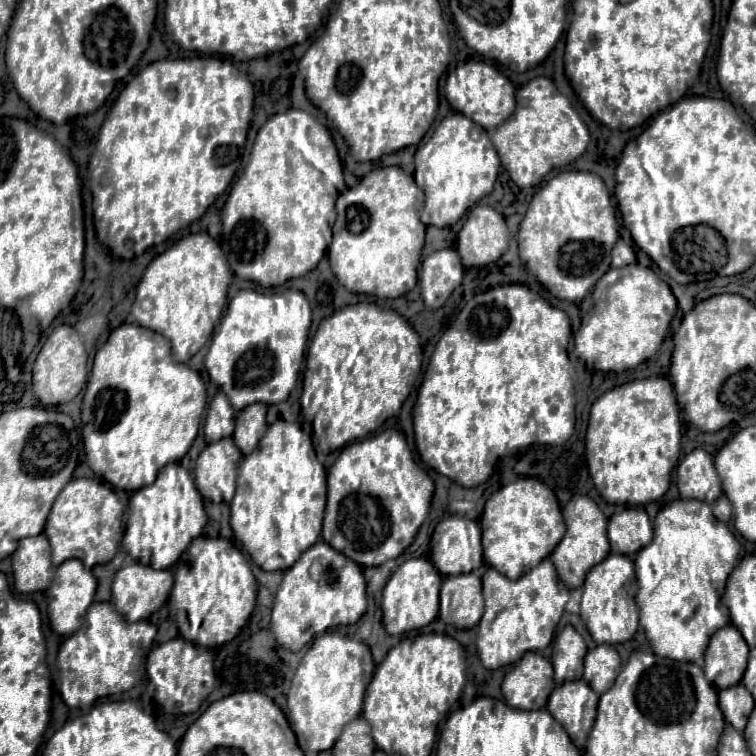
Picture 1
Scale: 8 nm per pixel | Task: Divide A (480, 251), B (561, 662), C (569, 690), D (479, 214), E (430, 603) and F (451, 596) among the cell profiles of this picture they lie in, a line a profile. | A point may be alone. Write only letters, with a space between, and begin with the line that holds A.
A D
B
C
E
F

